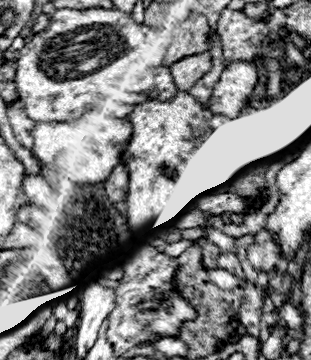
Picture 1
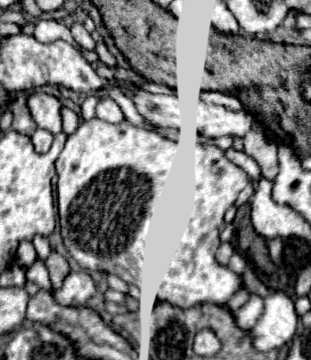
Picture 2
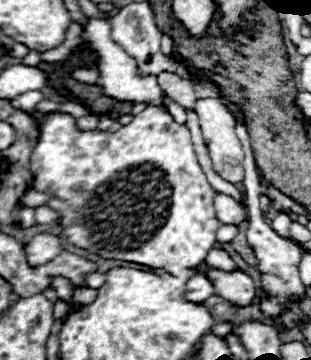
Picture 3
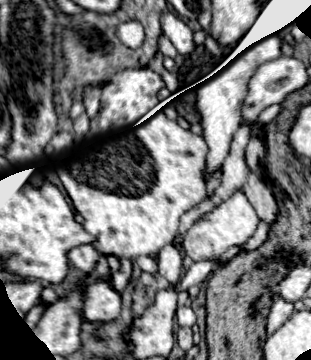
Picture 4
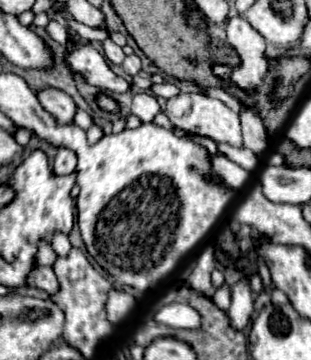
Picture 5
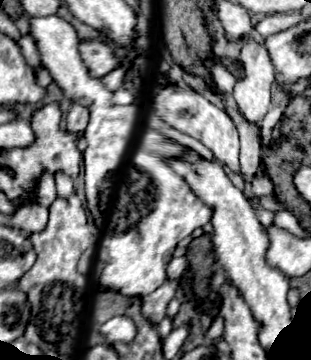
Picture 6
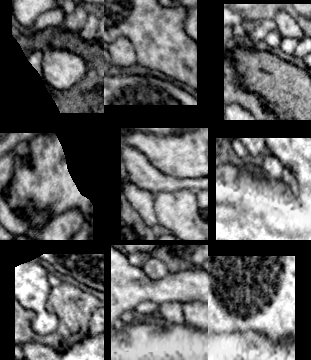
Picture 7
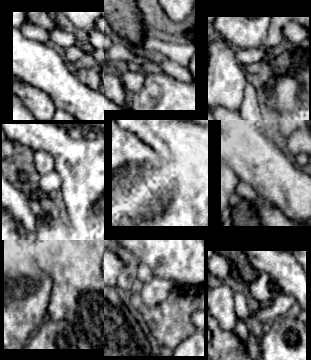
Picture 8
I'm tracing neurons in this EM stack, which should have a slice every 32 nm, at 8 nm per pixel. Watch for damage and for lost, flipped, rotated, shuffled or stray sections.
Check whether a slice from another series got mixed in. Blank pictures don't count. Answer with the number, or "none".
1

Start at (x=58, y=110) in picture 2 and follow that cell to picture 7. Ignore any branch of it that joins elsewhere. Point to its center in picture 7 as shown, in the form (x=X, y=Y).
(x=197, y=314)

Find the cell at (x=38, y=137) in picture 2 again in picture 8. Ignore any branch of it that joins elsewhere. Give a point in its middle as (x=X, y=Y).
(x=44, y=162)

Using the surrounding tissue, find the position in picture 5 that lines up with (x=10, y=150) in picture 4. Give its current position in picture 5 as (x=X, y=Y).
(x=72, y=340)

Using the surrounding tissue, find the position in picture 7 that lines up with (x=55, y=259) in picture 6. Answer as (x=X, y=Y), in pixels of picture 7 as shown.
(x=145, y=21)

